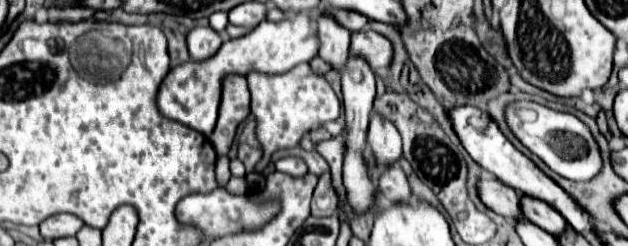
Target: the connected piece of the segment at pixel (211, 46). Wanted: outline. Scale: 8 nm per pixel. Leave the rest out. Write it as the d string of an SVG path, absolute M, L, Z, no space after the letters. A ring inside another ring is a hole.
M197 26L195 30L191 30L191 34L187 34L187 46L189 46L189 56L195 62L203 62L207 58L211 58L219 46L223 44L221 36L209 28L209 26Z

